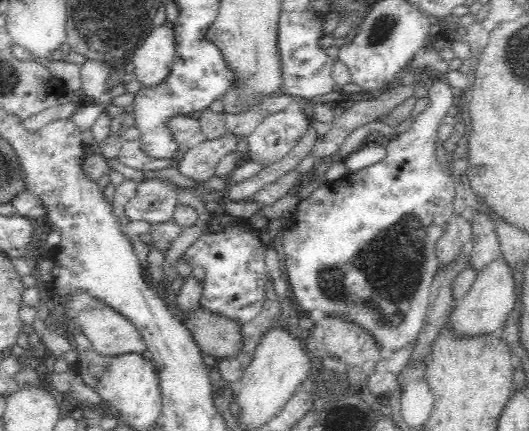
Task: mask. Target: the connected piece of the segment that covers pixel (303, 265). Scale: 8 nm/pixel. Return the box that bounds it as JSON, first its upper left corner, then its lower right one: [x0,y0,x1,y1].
[282,79,455,357]

